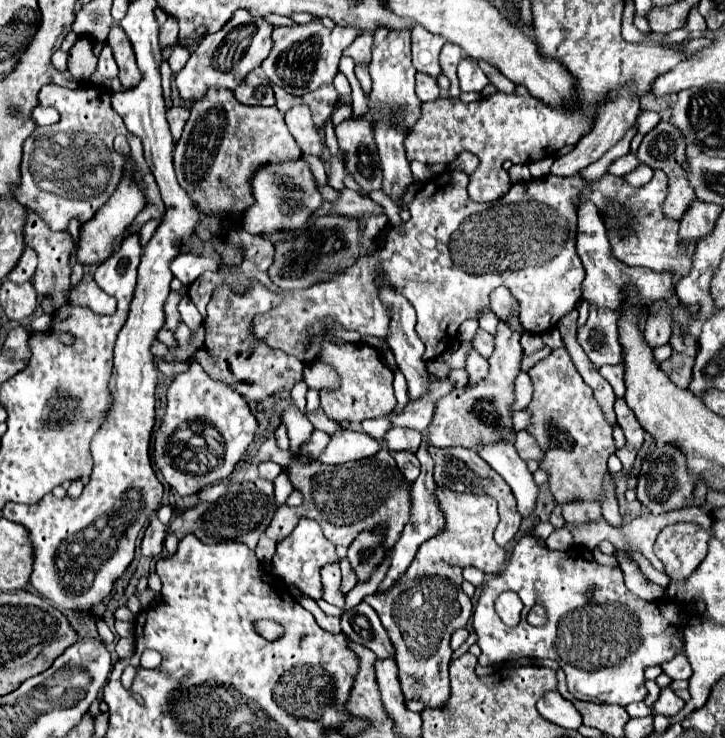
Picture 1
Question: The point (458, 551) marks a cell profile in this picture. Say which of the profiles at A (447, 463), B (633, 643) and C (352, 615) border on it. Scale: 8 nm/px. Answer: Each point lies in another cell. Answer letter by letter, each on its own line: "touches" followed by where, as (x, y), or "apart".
A: touches (479, 494)
B: touches (500, 570)
C: touches (383, 626)

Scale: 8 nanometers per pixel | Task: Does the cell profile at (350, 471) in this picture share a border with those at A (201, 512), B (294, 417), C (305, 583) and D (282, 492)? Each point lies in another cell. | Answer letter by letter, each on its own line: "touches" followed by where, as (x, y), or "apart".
A: touches (270, 520)
B: touches (305, 441)
C: touches (314, 521)
D: touches (290, 479)

